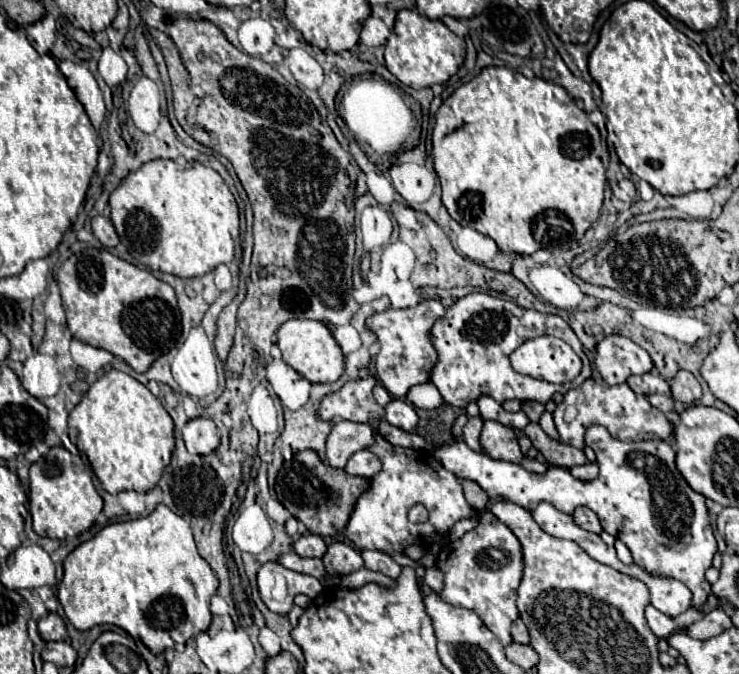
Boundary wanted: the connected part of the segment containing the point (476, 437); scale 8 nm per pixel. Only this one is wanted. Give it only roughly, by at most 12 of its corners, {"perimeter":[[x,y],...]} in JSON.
{"perimeter":[[468,417],[464,441],[470,449],[484,453],[480,445],[482,417]]}

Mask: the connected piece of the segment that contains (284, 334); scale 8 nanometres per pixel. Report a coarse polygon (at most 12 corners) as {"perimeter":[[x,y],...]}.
{"perimeter":[[310,319],[280,325],[282,359],[310,383],[334,383],[344,353]]}

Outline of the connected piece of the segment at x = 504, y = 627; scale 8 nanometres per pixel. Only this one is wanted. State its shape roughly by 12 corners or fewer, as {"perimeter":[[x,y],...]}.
{"perimeter":[[486,509],[440,549],[440,597],[510,645],[522,549]]}

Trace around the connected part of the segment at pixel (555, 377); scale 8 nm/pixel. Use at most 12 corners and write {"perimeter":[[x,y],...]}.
{"perimeter":[[562,339],[524,341],[514,371],[550,383],[580,375],[582,361]]}

